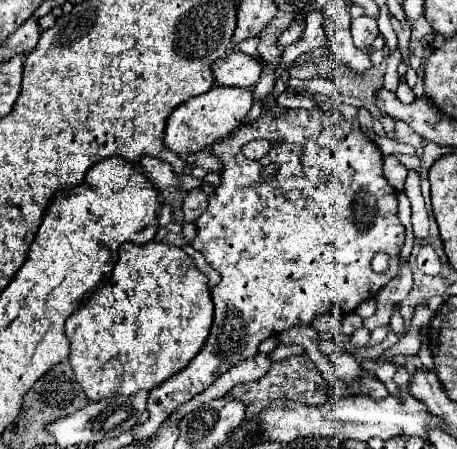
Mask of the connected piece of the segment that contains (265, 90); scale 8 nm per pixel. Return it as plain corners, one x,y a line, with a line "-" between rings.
267,64
267,70
263,70
263,78
255,84
255,90
253,90
253,94
255,94
255,100
259,100
261,104
265,104
265,98
269,96
269,92
273,90
273,84
275,84
275,76
273,76
273,66
271,64

